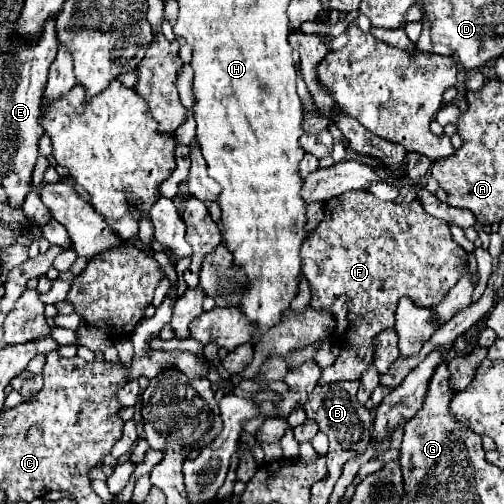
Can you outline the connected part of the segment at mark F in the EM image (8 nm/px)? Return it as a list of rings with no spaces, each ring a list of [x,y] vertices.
[[[347,191],[331,201],[325,201],[325,217],[303,241],[301,259],[303,275],[311,285],[311,305],[317,311],[331,311],[335,319],[335,329],[331,339],[339,343],[339,355],[333,365],[323,367],[323,377],[319,385],[329,385],[335,381],[359,381],[367,367],[371,367],[375,337],[383,329],[395,327],[395,305],[401,297],[409,297],[415,305],[435,307],[447,295],[461,275],[469,271],[465,249],[457,245],[449,233],[449,225],[443,219],[431,217],[421,201],[395,203],[381,201],[369,191]]]

